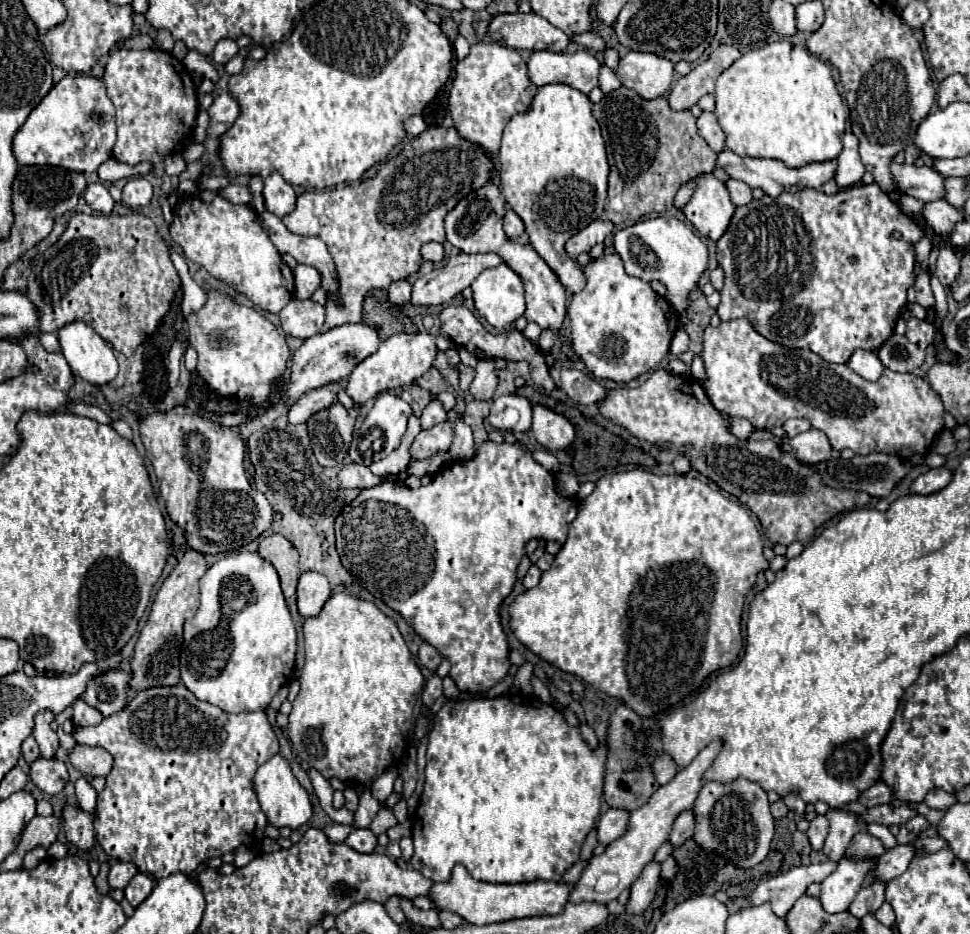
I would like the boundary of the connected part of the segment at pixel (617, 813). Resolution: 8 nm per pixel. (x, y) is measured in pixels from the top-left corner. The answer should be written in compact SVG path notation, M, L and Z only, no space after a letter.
M608 809L608 811L600 817L598 827L596 827L598 843L610 845L614 839L618 839L618 837L626 831L628 817L630 817L628 811L622 811L622 809Z

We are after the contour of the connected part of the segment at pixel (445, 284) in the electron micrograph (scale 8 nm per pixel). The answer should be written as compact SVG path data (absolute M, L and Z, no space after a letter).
M458 253L450 261L416 279L412 291L412 305L448 305L462 293L484 269L500 265L502 259L494 253L466 255Z

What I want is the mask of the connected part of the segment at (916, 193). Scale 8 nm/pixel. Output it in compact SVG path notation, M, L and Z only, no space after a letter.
M890 163L896 189L920 201L936 201L944 197L944 177L932 167L916 167L906 163Z

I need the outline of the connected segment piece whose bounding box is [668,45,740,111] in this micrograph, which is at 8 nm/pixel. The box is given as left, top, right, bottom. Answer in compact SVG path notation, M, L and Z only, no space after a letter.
M722 45L718 47L704 63L696 65L688 75L680 77L668 93L668 103L674 111L692 109L704 95L714 95L714 81L722 71L726 71L740 51L736 47Z

